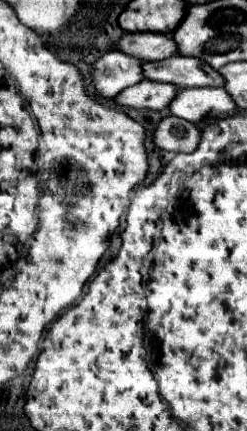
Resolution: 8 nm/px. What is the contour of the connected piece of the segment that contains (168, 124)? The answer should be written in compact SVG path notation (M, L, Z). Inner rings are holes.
M165 117L161 119L155 131L157 147L175 153L193 153L201 141L201 131L197 125L179 119L179 117Z

